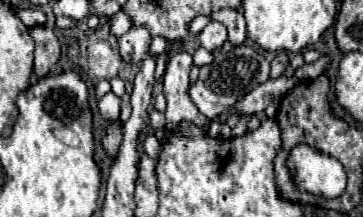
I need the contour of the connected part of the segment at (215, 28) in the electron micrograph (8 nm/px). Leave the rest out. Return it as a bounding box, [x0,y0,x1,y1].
[199,21,227,51]

